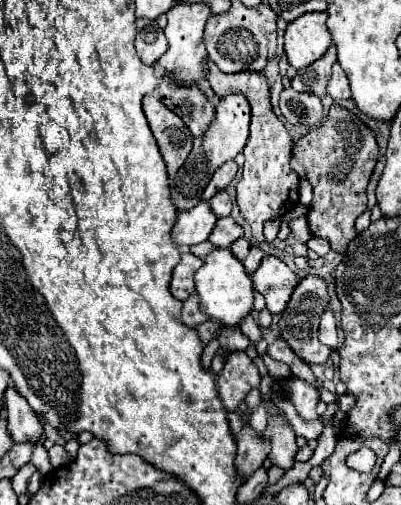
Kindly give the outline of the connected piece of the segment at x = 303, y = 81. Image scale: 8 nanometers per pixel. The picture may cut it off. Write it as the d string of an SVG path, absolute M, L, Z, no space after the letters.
M331 45L331 49L327 49L321 59L317 59L313 65L297 71L297 75L291 81L291 87L295 91L315 93L317 97L323 99L325 97L325 85L327 85L327 79L331 77L331 67L335 61L337 61L335 45Z

